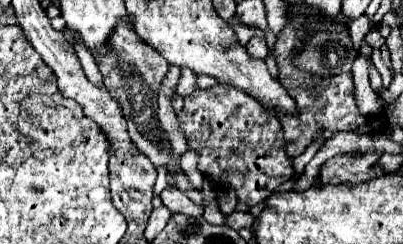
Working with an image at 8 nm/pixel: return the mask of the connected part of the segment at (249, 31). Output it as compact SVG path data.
M237 17L229 19L229 25L235 29L235 33L237 33L237 37L239 37L239 41L241 41L243 45L247 45L247 41L249 41L251 37L265 37L263 31L259 31L259 29L255 29L255 27L249 27L249 25L241 23Z

